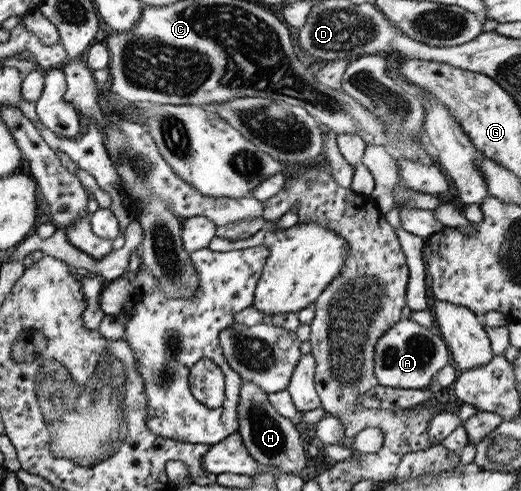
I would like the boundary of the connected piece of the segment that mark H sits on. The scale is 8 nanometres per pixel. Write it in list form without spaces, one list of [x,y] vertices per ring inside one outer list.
[[[251,384],[240,386],[238,393],[237,432],[247,453],[261,465],[272,465],[283,473],[298,474],[305,466],[305,451],[301,444],[302,427],[291,419],[280,416],[269,403],[267,394]]]

